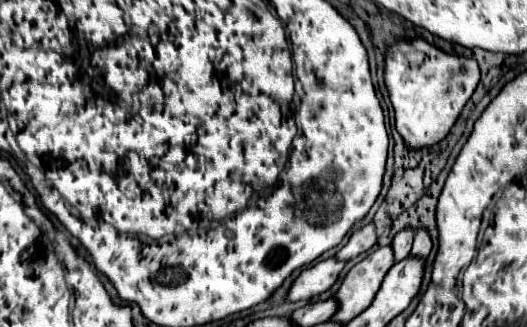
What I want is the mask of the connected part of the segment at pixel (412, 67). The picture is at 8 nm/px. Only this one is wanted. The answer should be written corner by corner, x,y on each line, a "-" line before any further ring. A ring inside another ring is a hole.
423,39
399,41
389,47
385,61
385,83
395,109
395,127
409,147
425,147
441,141
479,83
475,59
447,55

